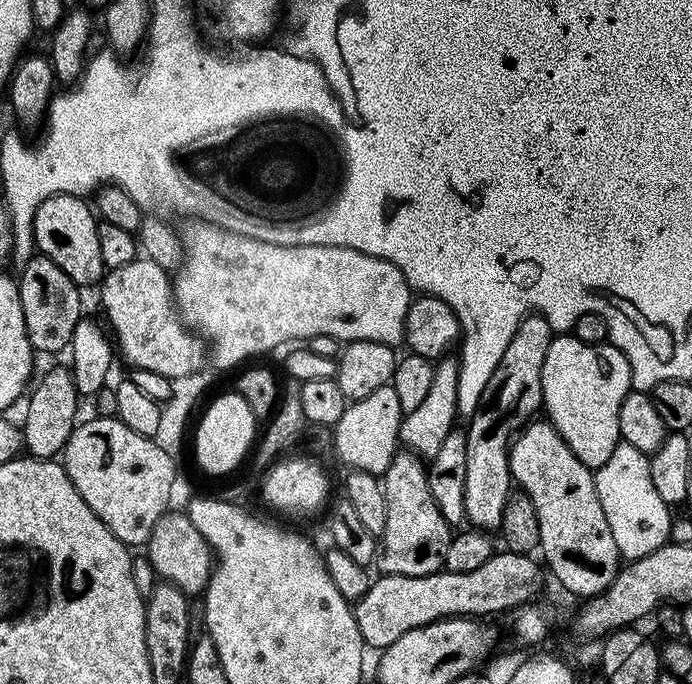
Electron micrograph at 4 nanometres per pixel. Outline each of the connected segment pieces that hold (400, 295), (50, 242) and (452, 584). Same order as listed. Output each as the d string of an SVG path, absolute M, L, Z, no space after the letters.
M196 220L193 224L188 224L184 229L179 229L180 241L183 244L184 248L184 261L182 267L175 273L174 279L171 281L172 286L172 298L175 301L176 310L180 315L180 319L183 320L183 323L188 326L189 329L195 335L206 338L207 351L210 353L210 364L213 364L216 368L232 368L235 364L243 365L245 362L243 360L248 360L251 356L260 356L263 352L268 352L271 348L276 348L279 344L284 344L287 340L296 340L292 342L308 342L313 336L318 335L328 335L334 337L334 339L339 342L351 342L353 340L369 340L370 342L380 342L386 343L391 346L396 346L401 343L404 339L404 323L406 322L406 318L408 317L408 307L412 305L412 301L414 299L413 289L408 287L408 279L404 277L402 274L402 270L398 270L391 264L388 260L383 260L382 258L374 258L370 254L362 254L358 250L354 250L353 248L343 248L342 246L334 246L330 242L324 242L324 244L279 244L279 242L262 242L261 240L255 240L254 238L250 238L243 231L236 232L237 230L233 230L232 228L221 228L219 223L212 222L212 224L203 224L202 221Z
M69 192L46 198L32 219L32 239L39 255L50 258L54 266L70 274L77 286L96 286L104 279L106 267L99 246L98 216L87 199L72 196Z
M500 550L472 571L441 570L424 576L379 575L353 609L365 645L383 650L410 630L436 620L452 616L484 618L486 614L502 610L508 612L529 603L541 586L544 575L541 563L534 558L528 554Z

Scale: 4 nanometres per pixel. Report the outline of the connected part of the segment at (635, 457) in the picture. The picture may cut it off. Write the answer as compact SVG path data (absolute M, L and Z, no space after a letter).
M621 443L614 446L614 454L604 463L603 471L597 473L596 489L598 502L602 502L602 514L606 514L606 522L610 524L610 534L614 534L614 546L618 546L621 557L625 561L646 558L646 554L654 554L663 544L669 543L674 521L670 505L662 502L658 490L654 490L654 478L650 478L649 457L642 450L634 450L634 446Z

